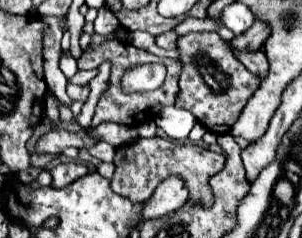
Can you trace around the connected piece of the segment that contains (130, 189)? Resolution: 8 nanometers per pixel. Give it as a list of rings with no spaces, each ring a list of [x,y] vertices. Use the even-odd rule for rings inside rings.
[[[161,137],[151,139],[137,139],[133,143],[127,143],[123,147],[117,147],[115,151],[115,175],[111,179],[111,189],[129,199],[131,203],[143,203],[151,197],[151,191],[167,177],[175,175],[181,177],[189,189],[189,203],[211,207],[213,205],[213,193],[209,189],[209,177],[219,173],[225,167],[225,155],[213,153],[205,147],[193,145],[193,143],[173,143]]]

